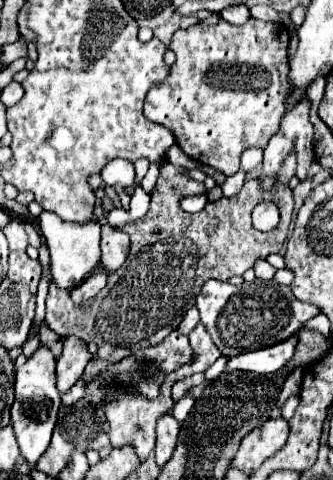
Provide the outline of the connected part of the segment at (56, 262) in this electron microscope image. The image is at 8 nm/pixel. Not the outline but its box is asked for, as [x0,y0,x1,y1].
[40,211,100,289]

